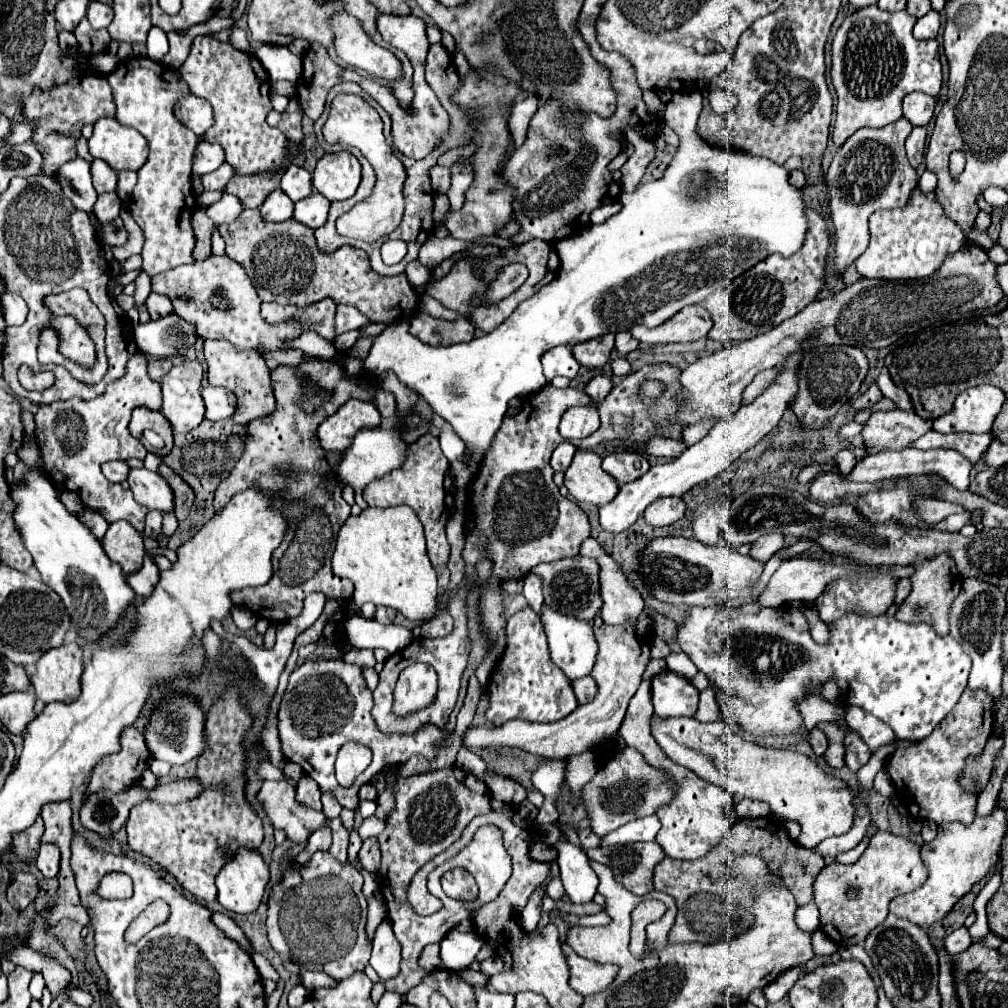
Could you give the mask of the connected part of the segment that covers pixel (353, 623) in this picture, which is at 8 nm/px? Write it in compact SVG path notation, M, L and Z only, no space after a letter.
M350 615L342 621L342 631L348 641L358 649L376 649L382 647L390 655L402 651L408 643L412 643L414 635L408 627L402 625L382 625L378 621L364 619L360 615Z

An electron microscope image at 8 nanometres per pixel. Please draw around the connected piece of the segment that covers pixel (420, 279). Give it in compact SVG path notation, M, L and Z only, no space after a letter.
M412 261L412 263L406 267L406 277L408 277L410 285L420 287L420 285L424 285L424 283L428 281L430 273L428 273L428 269L426 269L424 265L420 265L418 261Z

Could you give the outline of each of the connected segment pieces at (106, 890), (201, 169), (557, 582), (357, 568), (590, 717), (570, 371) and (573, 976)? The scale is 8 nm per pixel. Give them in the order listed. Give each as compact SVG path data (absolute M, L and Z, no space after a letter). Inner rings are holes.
M108 873L102 877L97 889L102 899L128 899L132 893L132 879L124 873Z
M200 141L196 151L194 151L194 159L192 159L192 173L202 177L210 171L216 171L222 163L224 163L222 147L218 143Z
M570 557L554 563L540 563L532 569L534 575L542 579L542 591L544 591L544 603L550 609L558 609L558 613L590 621L602 607L602 599L598 593L598 563L588 557Z
M406 505L390 507L390 509L378 509L368 507L358 517L348 517L348 521L342 525L338 537L336 537L336 549L332 557L334 573L348 577L354 583L354 595L358 607L362 607L366 601L374 605L384 605L400 611L410 621L430 621L436 613L436 571L430 565L430 559L426 557L426 541L424 541L424 529L418 517L414 517L412 509L406 509Z
M644 607L642 615L634 623L626 623L626 625L604 623L600 627L594 627L594 637L598 643L596 665L590 673L598 685L598 693L594 701L586 705L578 705L568 717L556 723L526 723L520 719L512 719L500 727L468 727L462 739L462 747L466 749L510 747L510 749L522 749L526 753L540 755L540 757L552 757L552 759L572 757L572 755L598 747L608 735L620 729L628 703L642 681L642 673L650 659L650 645L652 645L652 639L648 637L654 637L652 619L654 619L654 611ZM646 629L648 629L648 635L646 635Z
M558 345L558 349L550 349L550 353L546 353L546 357L542 357L542 365L544 365L544 373L546 379L554 379L556 375L564 375L568 379L574 379L580 365L576 363L576 359L572 357L572 349Z
M566 943L562 945L570 965L570 987L580 995L596 995L610 987L610 983L618 977L618 965L612 963L596 963L576 955Z

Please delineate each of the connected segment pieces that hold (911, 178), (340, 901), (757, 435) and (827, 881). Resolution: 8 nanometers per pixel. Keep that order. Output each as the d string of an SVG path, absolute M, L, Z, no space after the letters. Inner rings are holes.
M904 117L882 129L858 129L834 155L826 173L826 183L830 187L830 209L836 227L834 265L838 271L844 271L866 251L868 217L878 209L896 209L906 205L912 187L918 183L916 169L910 167L904 151L904 141L910 131L912 125Z
M318 851L308 867L294 871L284 863L282 881L268 901L268 939L276 953L286 955L302 971L324 971L346 979L368 965L372 941L366 937L368 901L362 893L364 879L352 863L338 863L330 853Z
M804 351L800 353L794 353L790 355L780 367L782 367L782 373L778 375L778 379L774 381L774 385L770 385L758 399L754 399L752 403L748 405L742 405L740 411L734 413L732 421L718 421L710 431L708 435L698 441L696 445L688 447L678 459L670 461L670 463L664 463L664 465L654 465L644 477L632 481L632 483L624 483L620 485L620 491L618 495L600 507L600 525L604 531L616 535L616 533L622 533L626 531L628 527L632 527L636 523L636 519L644 513L644 509L658 497L666 497L666 495L676 495L676 497L682 497L686 491L690 491L694 485L698 483L704 483L704 481L710 481L712 477L716 477L718 473L722 473L724 469L728 469L744 451L748 451L750 447L754 447L766 433L770 433L782 413L788 409L788 403L794 399L794 393L796 393L796 383L798 383L798 361L802 357Z
M878 831L854 865L834 861L820 871L818 881L814 883L814 903L820 909L820 929L838 947L860 945L868 933L886 919L890 901L902 893L918 889L924 885L926 877L928 869L920 857L920 845L890 831ZM848 889L858 889L858 895L850 899Z

